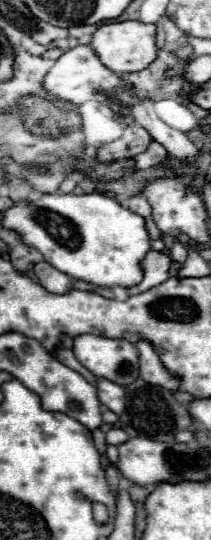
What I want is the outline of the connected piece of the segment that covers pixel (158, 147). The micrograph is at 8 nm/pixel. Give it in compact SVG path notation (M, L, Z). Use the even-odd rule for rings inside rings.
M153 139L149 143L147 151L139 153L137 157L133 157L133 163L135 163L135 169L149 169L149 167L155 167L155 165L163 165L165 157L167 157L165 147Z

